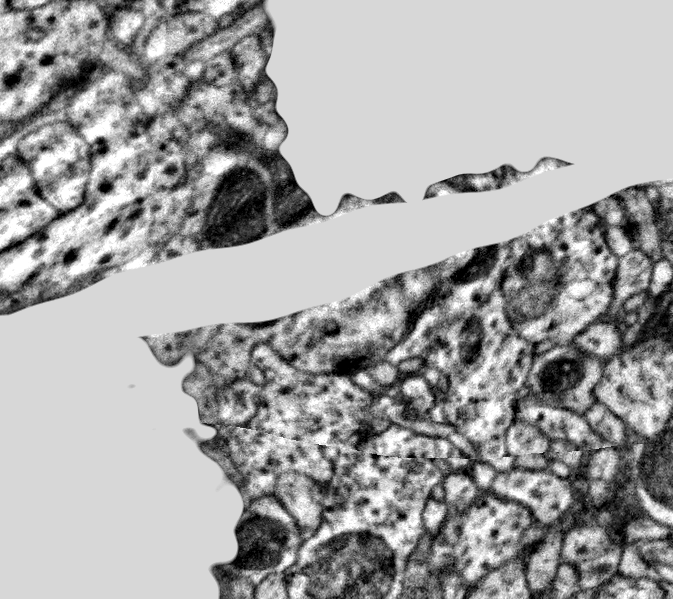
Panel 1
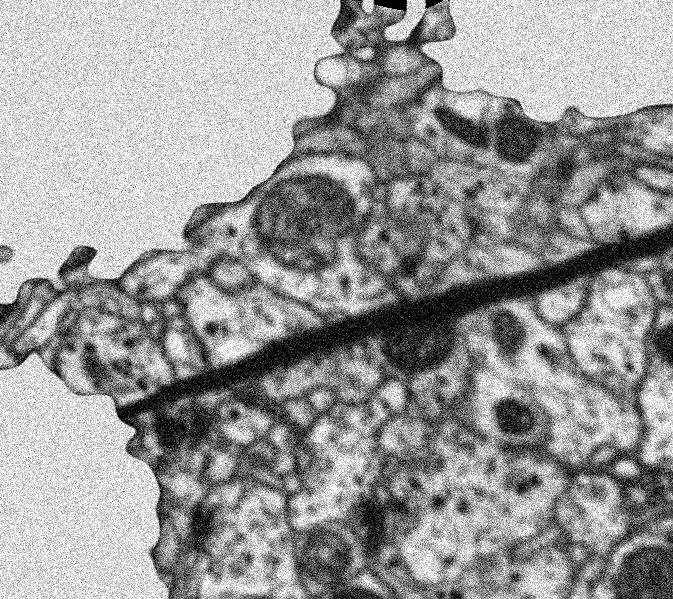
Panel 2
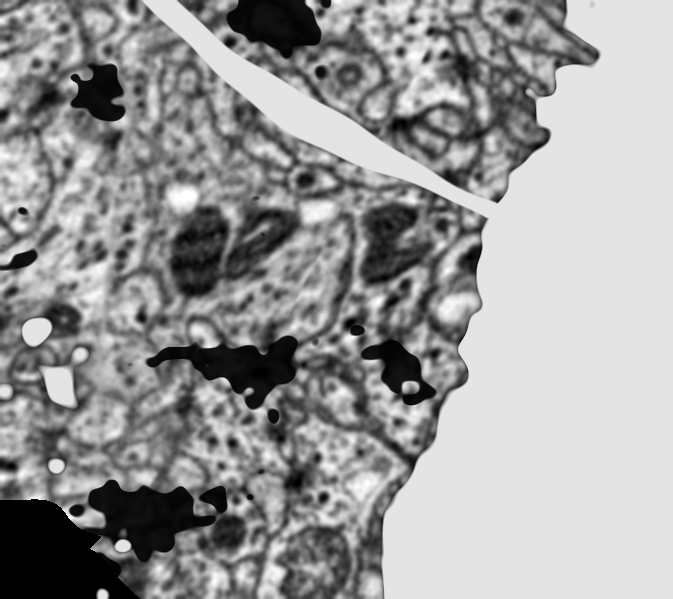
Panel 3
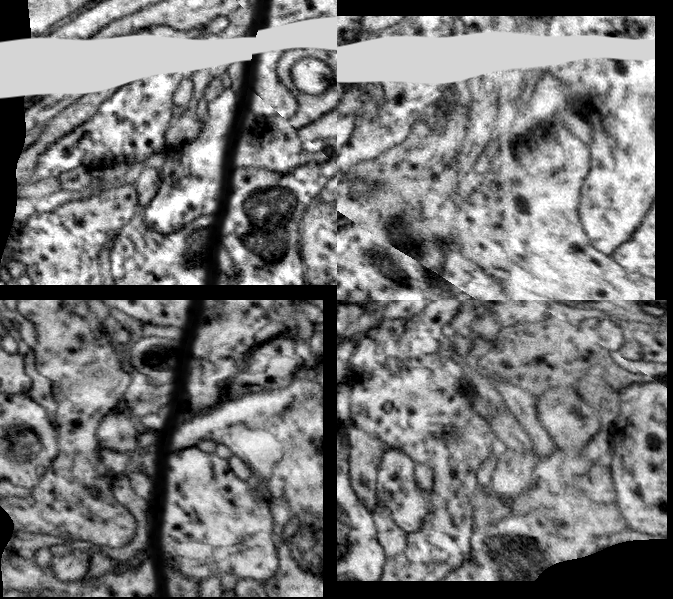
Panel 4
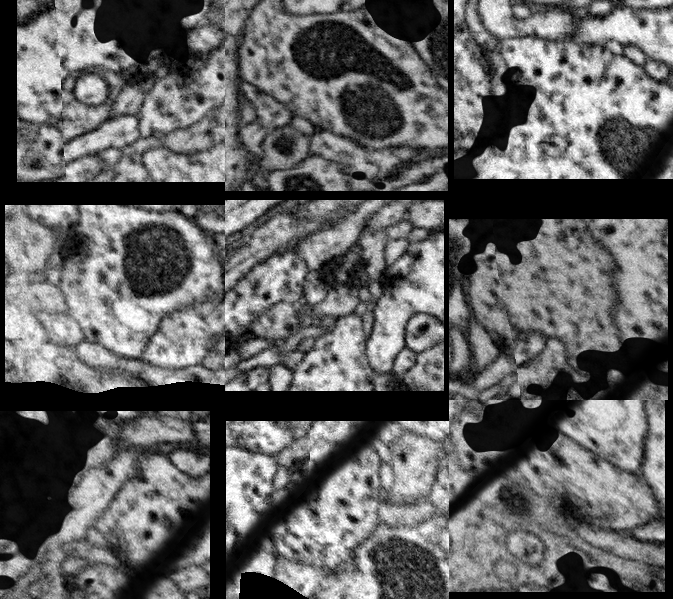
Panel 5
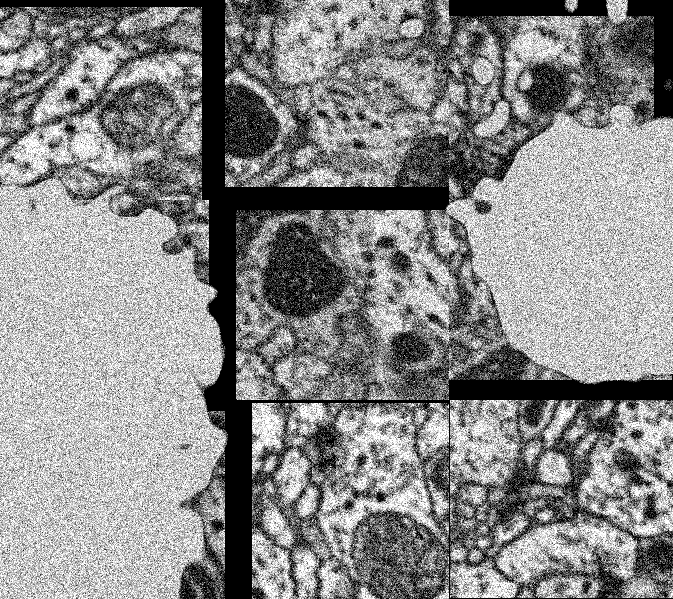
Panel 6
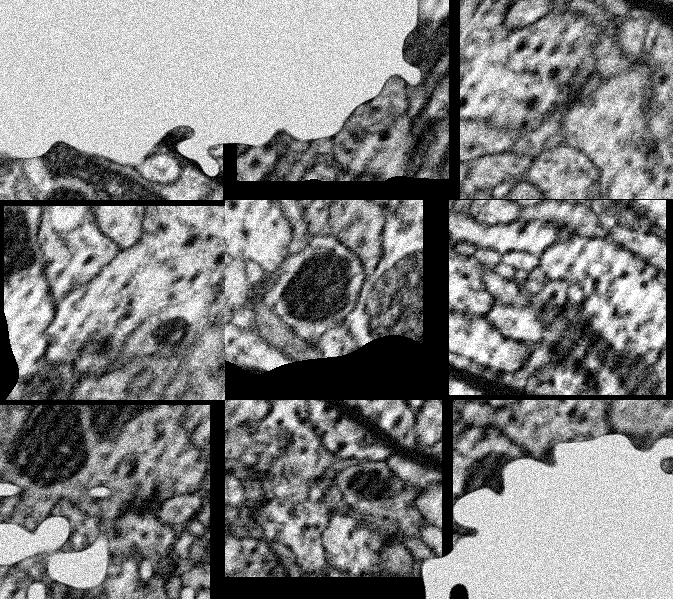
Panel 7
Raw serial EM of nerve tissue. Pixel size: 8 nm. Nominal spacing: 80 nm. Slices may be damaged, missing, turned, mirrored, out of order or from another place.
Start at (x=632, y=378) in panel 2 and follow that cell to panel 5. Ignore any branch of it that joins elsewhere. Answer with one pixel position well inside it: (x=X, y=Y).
(x=609, y=416)

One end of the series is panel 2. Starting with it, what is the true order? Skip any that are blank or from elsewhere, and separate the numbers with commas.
2, 6, 7, 1, 3, 4, 5

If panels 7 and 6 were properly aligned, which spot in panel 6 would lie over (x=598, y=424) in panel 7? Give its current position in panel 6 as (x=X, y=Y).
(x=433, y=31)

